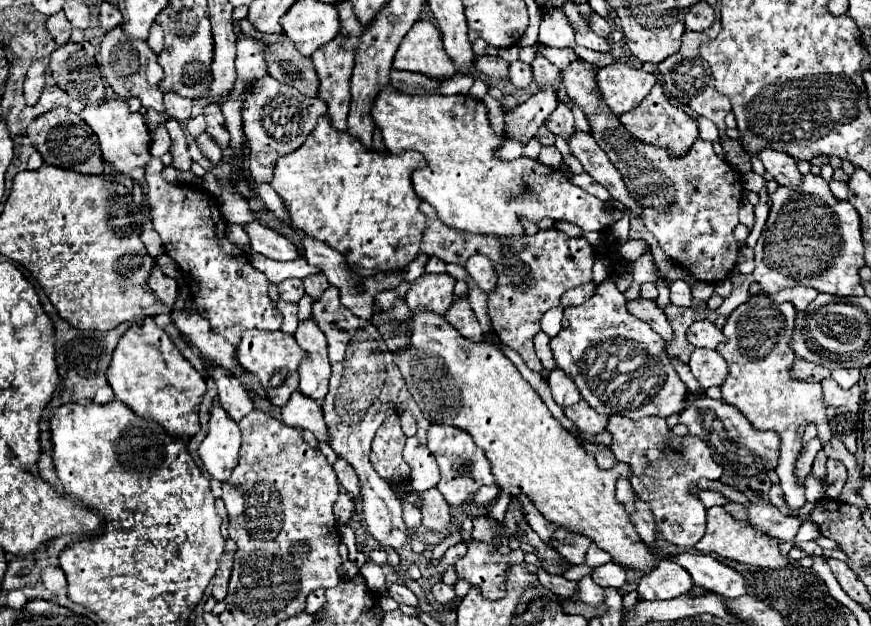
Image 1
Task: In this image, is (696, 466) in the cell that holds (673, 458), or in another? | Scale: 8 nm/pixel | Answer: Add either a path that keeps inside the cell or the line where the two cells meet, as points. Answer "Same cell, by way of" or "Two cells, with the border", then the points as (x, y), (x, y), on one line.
Same cell, by way of (700, 463)

